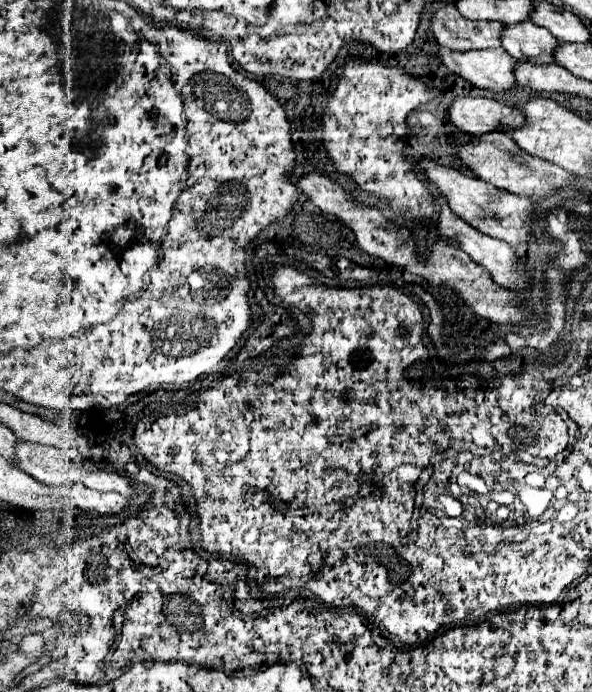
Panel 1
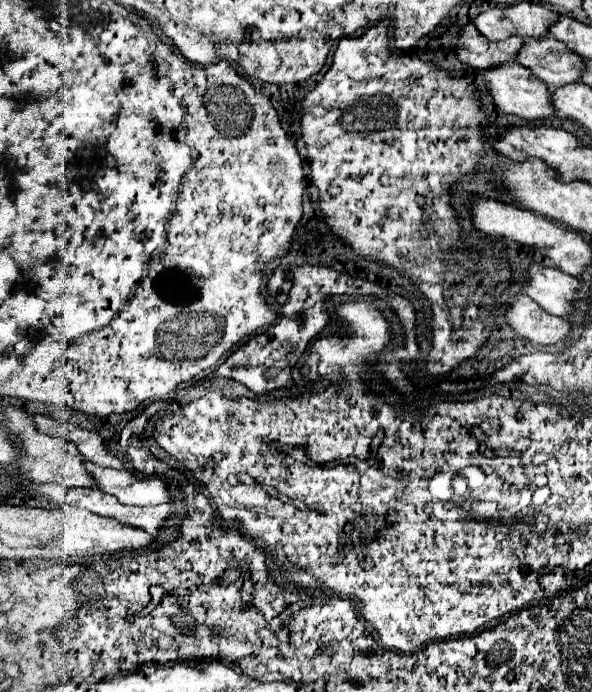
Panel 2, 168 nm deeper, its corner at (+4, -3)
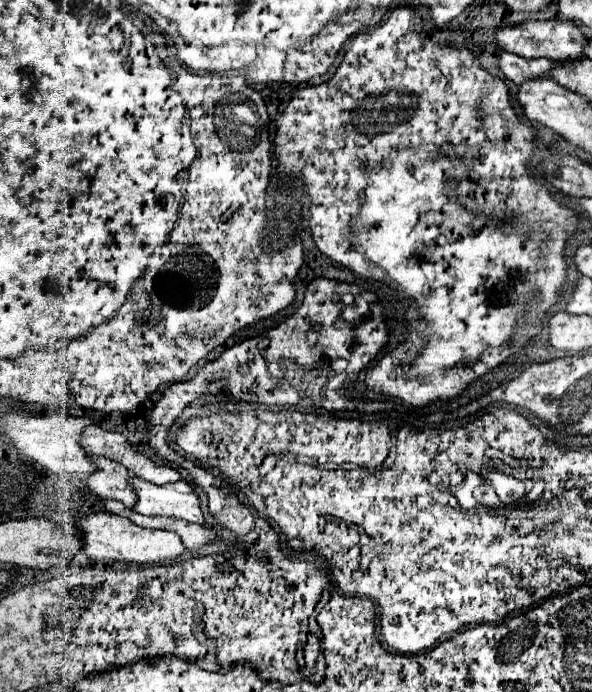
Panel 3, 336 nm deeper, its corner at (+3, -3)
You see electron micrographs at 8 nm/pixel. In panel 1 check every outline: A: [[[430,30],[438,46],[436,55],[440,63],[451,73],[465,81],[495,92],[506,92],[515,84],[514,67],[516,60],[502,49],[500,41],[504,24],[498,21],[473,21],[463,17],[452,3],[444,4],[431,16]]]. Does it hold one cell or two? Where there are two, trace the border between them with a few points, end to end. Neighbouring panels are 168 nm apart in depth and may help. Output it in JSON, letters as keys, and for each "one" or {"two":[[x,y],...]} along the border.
{"A":{"two":[[438,46],[441,45],[461,51],[501,46]]}}

